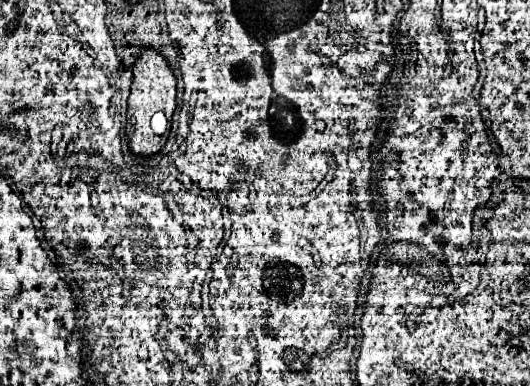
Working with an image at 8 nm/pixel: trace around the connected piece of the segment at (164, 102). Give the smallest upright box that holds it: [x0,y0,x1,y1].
[126,48,176,156]

